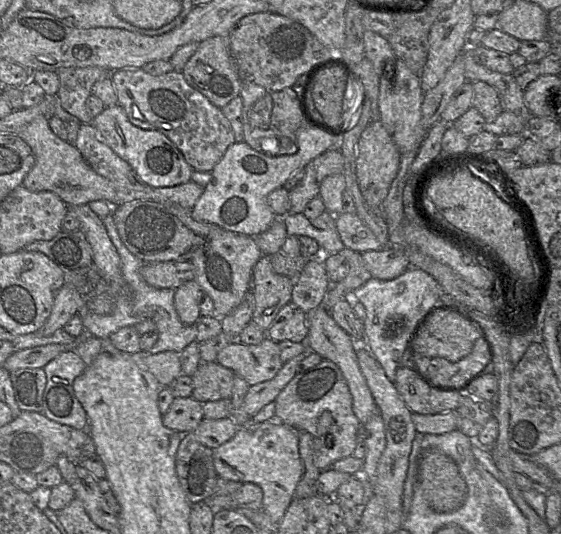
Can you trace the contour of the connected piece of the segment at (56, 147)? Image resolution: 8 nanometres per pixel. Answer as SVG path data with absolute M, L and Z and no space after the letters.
M39 115L19 132L19 136L29 145L35 164L23 179L22 185L30 191L51 191L66 205L88 204L95 200L105 200L113 206L134 200L151 200L161 204L177 204L191 209L204 187L189 181L171 187L152 187L142 183L142 188L126 189L115 186L110 180L95 172L84 160L79 150L66 140L57 137L50 129L48 116Z

